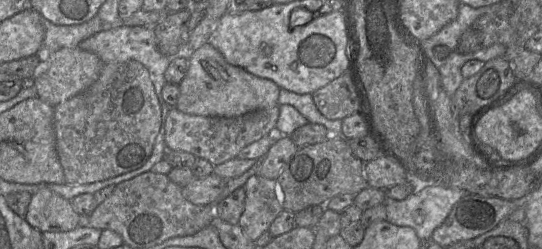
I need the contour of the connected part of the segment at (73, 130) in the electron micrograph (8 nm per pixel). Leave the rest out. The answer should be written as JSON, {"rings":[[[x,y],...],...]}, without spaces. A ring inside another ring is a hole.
{"rings":[[[136,60],[105,63],[98,79],[85,91],[54,107],[56,151],[62,165],[65,184],[89,184],[112,178],[143,166],[152,154],[156,137],[162,124],[162,109],[147,68]]]}

